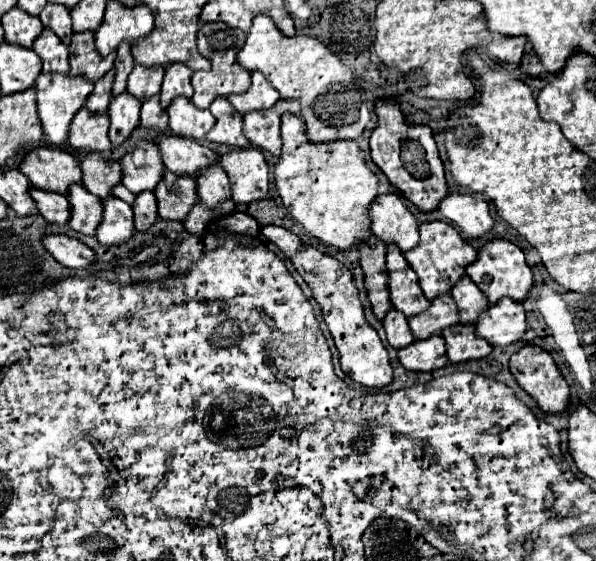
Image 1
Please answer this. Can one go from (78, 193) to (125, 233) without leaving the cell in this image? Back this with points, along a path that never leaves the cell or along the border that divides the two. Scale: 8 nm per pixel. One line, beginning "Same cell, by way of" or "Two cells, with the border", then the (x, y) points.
Two cells, with the border (95, 235), (98, 225), (101, 223), (103, 217), (103, 205), (101, 199)

